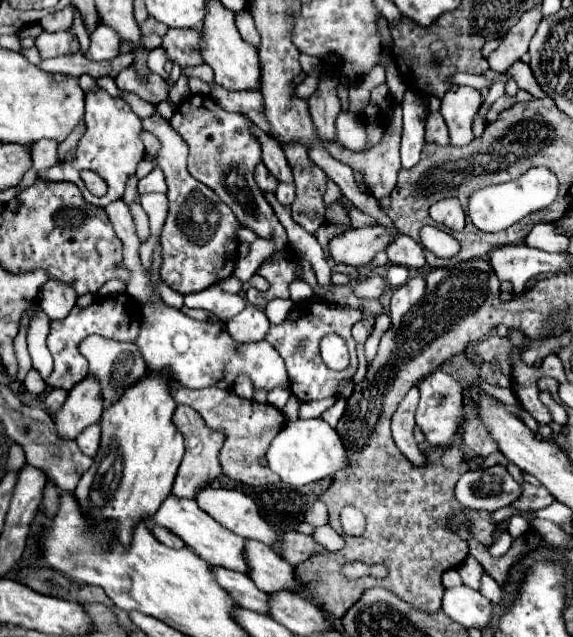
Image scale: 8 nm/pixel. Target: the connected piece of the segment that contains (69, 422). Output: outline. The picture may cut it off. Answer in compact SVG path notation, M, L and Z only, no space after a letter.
M87 377L69 391L65 407L61 407L61 411L53 417L57 435L63 439L75 439L85 427L99 423L101 411L101 387L97 385L97 379Z

